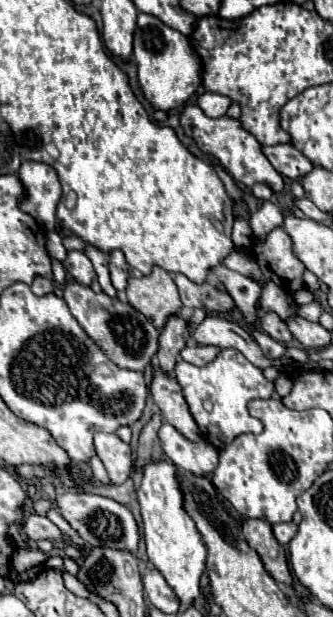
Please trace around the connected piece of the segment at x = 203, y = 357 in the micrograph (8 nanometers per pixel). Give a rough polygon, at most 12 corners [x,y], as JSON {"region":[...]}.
{"region":[[188,345],[182,359],[196,367],[208,365],[218,347]]}

